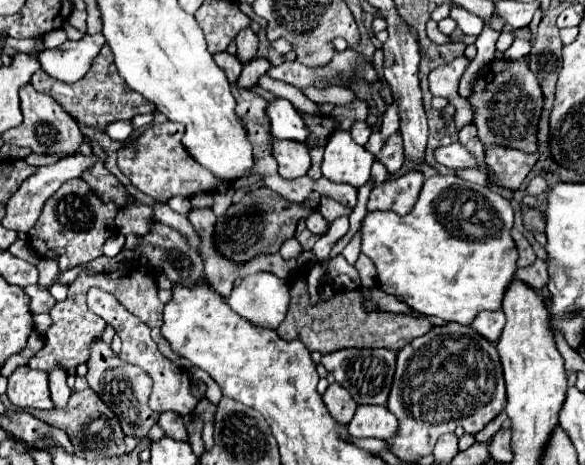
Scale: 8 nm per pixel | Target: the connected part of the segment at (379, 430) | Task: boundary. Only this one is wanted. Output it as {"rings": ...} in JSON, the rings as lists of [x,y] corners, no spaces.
{"rings":[[[359,405],[349,423],[349,433],[353,437],[377,437],[389,441],[397,437],[399,421],[387,407]]]}

